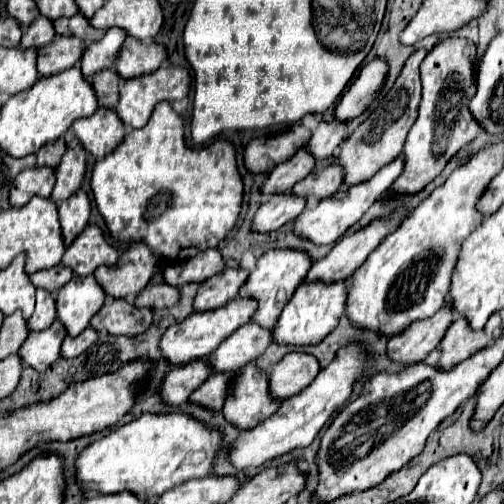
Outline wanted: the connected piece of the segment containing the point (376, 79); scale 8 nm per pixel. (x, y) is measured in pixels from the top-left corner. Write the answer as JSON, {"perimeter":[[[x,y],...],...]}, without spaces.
{"perimeter":[[[373,59],[371,63],[367,63],[359,77],[351,83],[351,87],[343,93],[341,101],[335,107],[335,119],[347,123],[355,117],[359,117],[375,99],[375,93],[379,91],[379,87],[383,85],[385,77],[387,77],[387,63],[383,59]]]}

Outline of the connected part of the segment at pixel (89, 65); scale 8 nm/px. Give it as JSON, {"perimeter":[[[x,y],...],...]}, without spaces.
{"perimeter":[[[107,31],[101,41],[93,43],[93,47],[87,47],[81,57],[83,77],[91,79],[97,71],[113,69],[117,51],[121,49],[123,41],[125,41],[125,35],[121,35],[121,31]]]}

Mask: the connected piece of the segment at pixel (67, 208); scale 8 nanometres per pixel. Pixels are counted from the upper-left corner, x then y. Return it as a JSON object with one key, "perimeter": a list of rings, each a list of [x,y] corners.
{"perimeter":[[[77,191],[69,197],[69,201],[61,201],[57,205],[61,235],[65,239],[65,247],[73,243],[73,239],[87,227],[91,215],[91,201],[83,191]]]}

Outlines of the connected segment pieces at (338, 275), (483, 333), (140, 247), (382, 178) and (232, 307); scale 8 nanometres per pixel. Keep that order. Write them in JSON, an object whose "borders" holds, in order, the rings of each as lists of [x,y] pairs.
{"borders":[[[[399,207],[393,217],[385,219],[385,221],[373,221],[373,223],[371,223],[369,227],[365,227],[365,229],[361,229],[361,231],[357,231],[357,233],[353,233],[353,235],[341,237],[341,239],[333,245],[333,249],[331,249],[323,259],[313,261],[313,265],[311,265],[311,269],[309,269],[307,277],[305,277],[305,281],[307,281],[307,283],[313,283],[313,281],[323,281],[323,283],[347,281],[347,279],[365,263],[365,259],[369,257],[369,253],[385,239],[385,235],[389,235],[389,233],[401,223],[401,219],[403,219],[403,209]]],[[[499,313],[493,315],[493,319],[489,319],[489,323],[481,329],[481,331],[469,331],[469,327],[465,327],[465,319],[455,319],[451,323],[451,327],[447,329],[445,337],[441,339],[441,359],[437,361],[437,369],[439,371],[449,371],[453,369],[457,363],[469,359],[471,355],[475,355],[477,351],[485,349],[493,337],[497,335],[497,331],[501,329],[501,317]]],[[[131,243],[113,267],[97,267],[95,281],[101,285],[105,295],[131,301],[145,289],[151,275],[161,269],[163,265],[153,259],[153,253],[145,249],[145,243]]],[[[397,157],[393,163],[385,165],[381,171],[377,171],[377,175],[373,175],[373,179],[369,179],[365,183],[359,183],[355,187],[349,187],[349,191],[341,189],[337,195],[319,201],[319,205],[315,209],[303,209],[301,215],[293,223],[293,233],[301,239],[307,239],[307,241],[315,243],[315,245],[335,243],[351,225],[355,225],[363,217],[363,213],[377,199],[381,199],[389,191],[389,187],[393,185],[393,181],[399,177],[401,171],[403,171],[403,157]]],[[[241,299],[229,301],[225,307],[217,311],[205,311],[205,313],[193,313],[183,323],[177,323],[169,327],[159,343],[161,355],[169,365],[185,365],[191,361],[203,361],[221,339],[229,337],[237,327],[245,325],[249,321],[249,315],[253,315],[253,303],[241,303]]]]}

